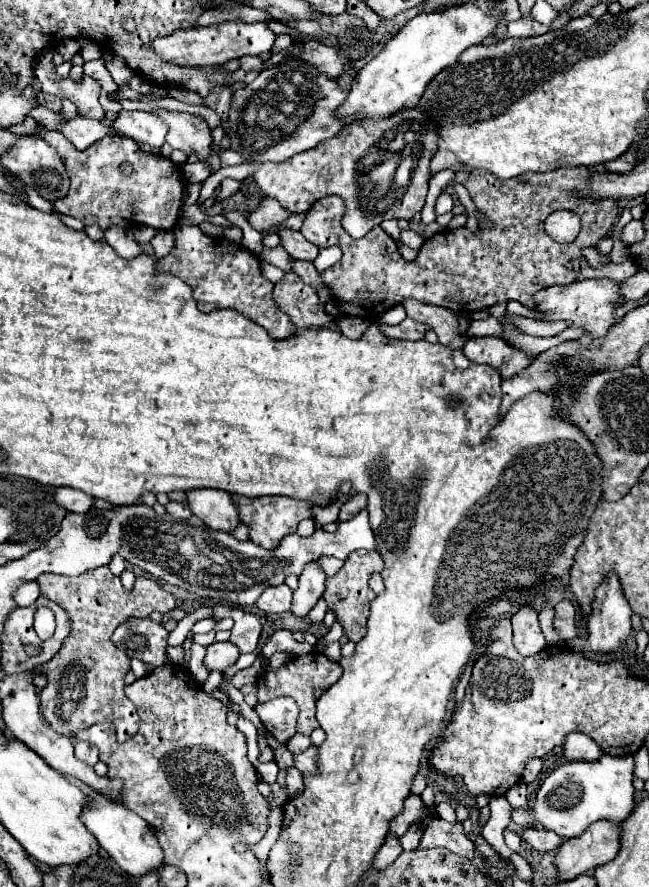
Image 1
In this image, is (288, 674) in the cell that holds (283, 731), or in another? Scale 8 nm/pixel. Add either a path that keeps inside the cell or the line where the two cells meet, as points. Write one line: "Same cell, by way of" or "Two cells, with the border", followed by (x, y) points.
Two cells, with the border (259, 703), (269, 702), (279, 697), (293, 698), (299, 708), (297, 732)

